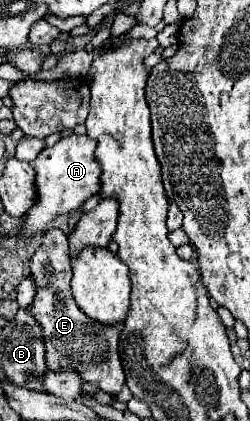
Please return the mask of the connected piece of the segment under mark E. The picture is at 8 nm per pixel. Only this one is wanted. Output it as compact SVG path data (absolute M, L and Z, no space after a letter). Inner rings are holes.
M48 229L42 239L38 251L30 259L30 275L36 287L34 301L28 305L30 315L42 329L44 345L46 345L46 367L50 371L62 371L64 367L74 369L86 383L96 383L100 391L118 395L124 385L124 369L118 353L118 339L122 325L108 327L84 315L84 311L76 305L70 279L70 253L68 253L68 237L62 229Z

